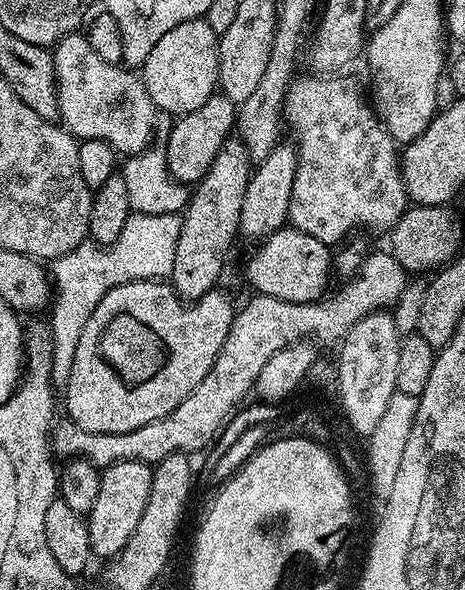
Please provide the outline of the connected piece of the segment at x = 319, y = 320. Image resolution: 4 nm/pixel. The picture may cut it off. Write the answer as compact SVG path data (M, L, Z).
M388 250L373 252L364 257L361 267L345 282L337 293L326 295L311 304L303 302L283 302L283 298L271 298L260 294L250 295L245 305L236 309L231 330L227 330L227 342L215 358L211 370L163 418L147 422L135 430L123 434L103 434L83 430L72 420L54 423L51 433L51 452L57 458L80 458L91 462L97 469L104 470L115 466L115 462L143 462L155 466L176 452L194 454L201 452L221 431L233 416L233 411L245 400L245 395L254 391L257 375L270 358L275 358L279 350L290 344L312 342L314 345L333 344L344 340L346 334L367 314L392 309L399 294L403 294L407 283L407 273L393 253Z

